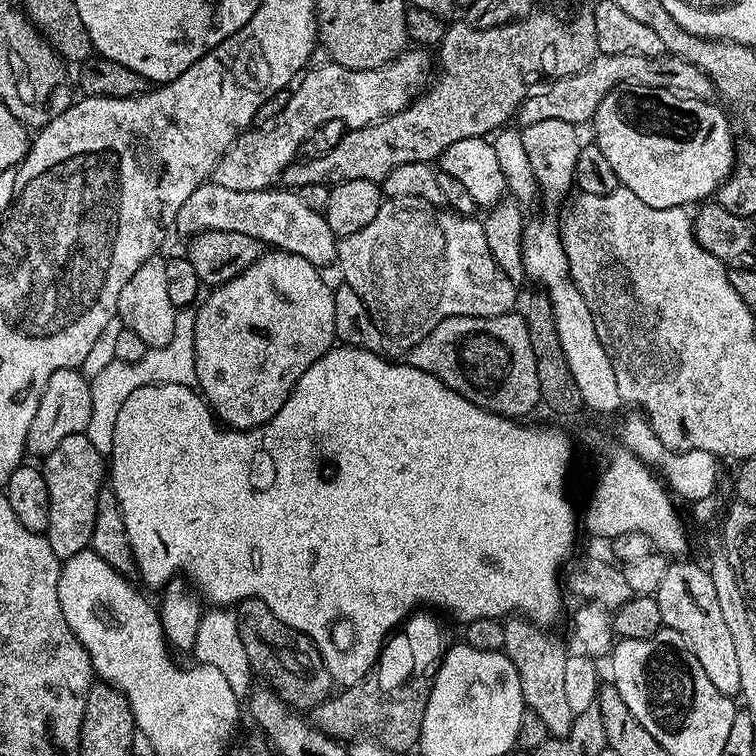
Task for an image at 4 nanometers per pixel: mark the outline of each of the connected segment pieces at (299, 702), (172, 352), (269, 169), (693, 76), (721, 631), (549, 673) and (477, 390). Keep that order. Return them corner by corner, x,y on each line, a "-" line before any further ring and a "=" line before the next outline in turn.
267,599
241,600
235,605
234,611
238,618
238,634
242,638
242,646
246,646
246,658
250,658
253,673
269,688
273,688
290,707
311,710
333,695
334,681
320,659
320,653
309,651
308,660
304,656
292,656
297,637
286,622
276,617
=
182,308
177,311
174,318
174,338
165,348
149,348
144,357
138,362
127,364
124,361
112,360
106,370
91,377
92,409
87,435
90,446
94,450
108,454
114,446
114,426
118,423
118,413
122,405
134,390
142,390
142,386
151,384
177,384
178,386
193,387
196,384
196,363
194,362
194,326
196,314
192,308
=
405,50
386,66
374,70
350,70
331,62
324,62
321,68
309,67
291,89
292,97
282,114
265,124
256,124
240,135
212,171
211,179
218,186
226,186
226,190
263,192
271,189
286,166
297,159
306,137
328,126
324,124
341,120
345,129
364,128
386,116
393,116
412,103
429,83
434,68
433,57
431,60
424,52
427,51
=
637,52
598,54
592,59
590,66
569,76
547,81
543,86
530,93
517,108
514,117
515,123
521,129
534,126
534,122
546,122
547,120
570,122
577,126
587,125
598,110
598,102
602,102
602,98
606,98
606,94
610,90
625,84
654,86
662,90
670,90
670,94
689,96
695,100
711,101
717,95
711,78
705,72
677,56
667,54
643,56
=
688,558
673,559
662,583
658,585
655,597
658,610
662,610
664,627
682,634
694,658
698,658
702,670
706,670
706,678
710,678
711,684
722,690
722,694
739,697
742,677
738,671
734,641
718,607
718,593
714,591
711,571
707,567
699,568
691,564
=
523,618
504,620
506,642
503,653
514,662
514,670
518,670
518,682
522,686
524,707
529,712
538,714
546,725
549,737
559,738
570,730
574,719
570,705
564,692
564,667
569,649
547,627
534,624
=
513,310
506,314
498,314
494,318
474,318
473,316
448,316
422,342
407,349
406,362
418,370
426,370
434,374
450,390
462,394
474,406
499,416
528,418
532,411
541,407
538,390
538,370
534,362
534,349
530,347
530,330
526,326
523,315

